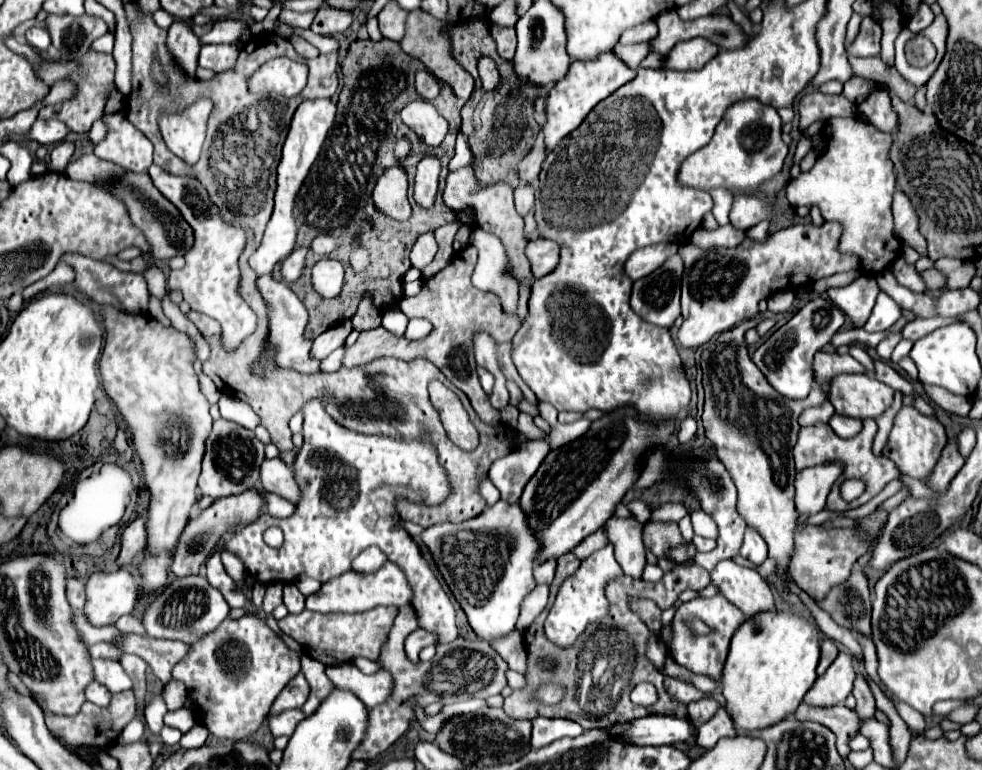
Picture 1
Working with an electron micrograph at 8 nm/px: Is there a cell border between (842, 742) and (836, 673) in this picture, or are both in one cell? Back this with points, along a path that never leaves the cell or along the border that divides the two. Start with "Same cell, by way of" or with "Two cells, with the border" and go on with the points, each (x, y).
Two cells, with the border (803, 701), (805, 701), (807, 704), (810, 704), (811, 706), (815, 705), (820, 707), (829, 707), (835, 704), (845, 703)

